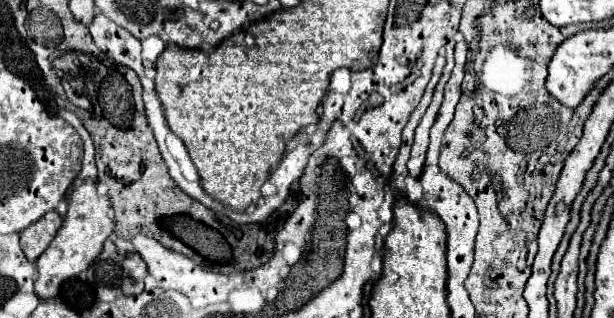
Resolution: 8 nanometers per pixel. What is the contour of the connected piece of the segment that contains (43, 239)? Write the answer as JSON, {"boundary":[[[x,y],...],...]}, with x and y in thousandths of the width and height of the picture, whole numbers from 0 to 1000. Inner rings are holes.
{"boundary":[[[81,660],[62,698],[55,698],[55,711],[46,711],[42,723],[33,730],[36,786],[49,824],[59,824],[62,805],[78,780],[98,704],[101,704],[101,679],[91,660]]]}

